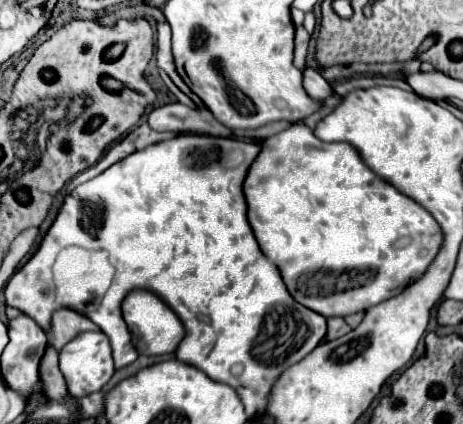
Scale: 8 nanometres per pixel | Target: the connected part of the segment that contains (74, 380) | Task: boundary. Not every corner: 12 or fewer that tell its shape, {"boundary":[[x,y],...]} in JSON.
{"boundary":[[85,331],[59,351],[71,397],[115,373],[107,335]]}

